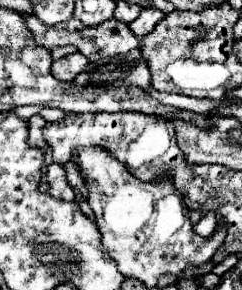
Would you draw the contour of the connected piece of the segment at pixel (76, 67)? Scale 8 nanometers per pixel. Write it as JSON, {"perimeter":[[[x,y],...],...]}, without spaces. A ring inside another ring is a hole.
{"perimeter":[[[74,52],[74,54],[68,54],[54,62],[52,74],[54,74],[54,78],[58,78],[62,82],[72,82],[86,68],[88,68],[88,58],[80,52]]]}

